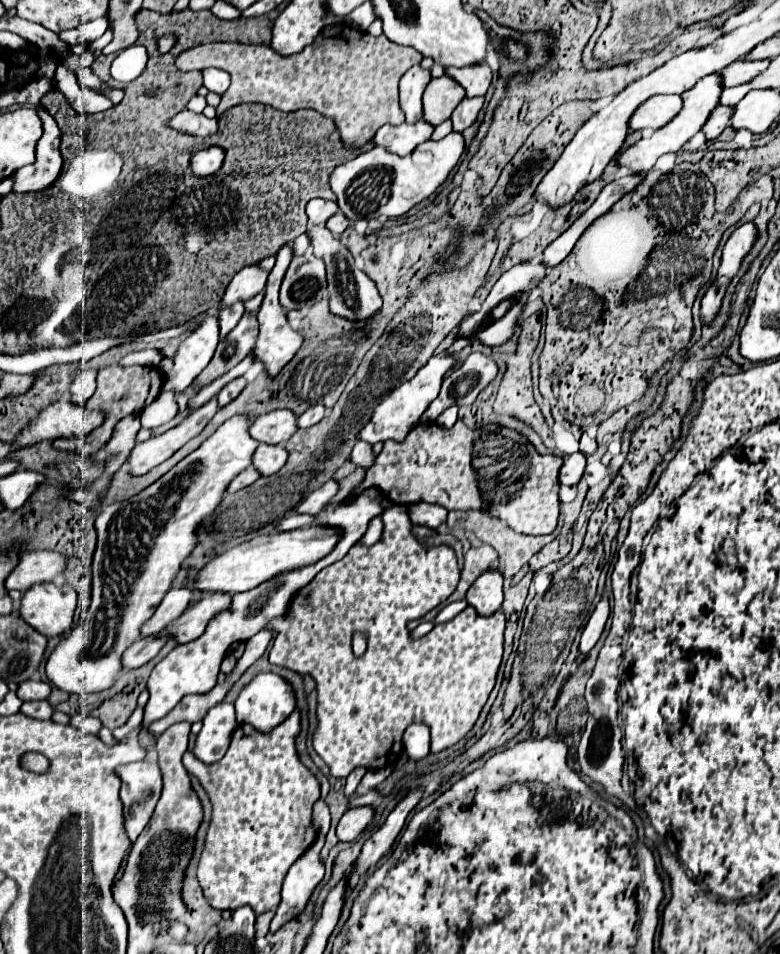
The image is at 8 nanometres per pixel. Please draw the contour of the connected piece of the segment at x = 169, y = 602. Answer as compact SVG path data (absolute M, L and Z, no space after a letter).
M184 567L180 569L180 573L176 575L174 583L172 583L172 589L164 595L162 603L158 605L156 613L150 617L150 621L144 623L144 629L142 629L142 637L146 635L156 635L160 629L164 629L168 623L172 623L176 617L180 617L184 613L184 609L188 607L190 603L190 597L192 597L192 589L190 589L190 577L188 577L188 569L190 567Z

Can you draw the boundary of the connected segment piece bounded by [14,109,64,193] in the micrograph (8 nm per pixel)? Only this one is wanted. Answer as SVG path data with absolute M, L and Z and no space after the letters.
M38 109L44 135L36 145L36 161L32 165L24 165L14 173L14 191L40 191L50 187L62 169L62 155L60 155L60 129L52 115Z

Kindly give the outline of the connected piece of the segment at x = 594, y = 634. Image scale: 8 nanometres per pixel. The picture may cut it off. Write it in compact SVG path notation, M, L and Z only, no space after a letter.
M604 597L604 599L596 605L590 621L586 623L586 627L584 627L584 631L582 631L580 653L588 653L588 651L596 645L596 641L600 639L600 635L602 635L602 631L604 631L604 625L606 625L608 615L610 615L610 607L608 607L608 599Z

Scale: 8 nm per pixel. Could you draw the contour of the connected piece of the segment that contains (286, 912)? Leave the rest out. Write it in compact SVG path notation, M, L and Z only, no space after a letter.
M317 834L315 842L302 856L296 859L294 865L290 867L290 871L288 871L288 875L286 875L286 879L284 879L284 885L282 885L282 901L280 901L278 909L276 909L276 915L274 915L272 925L270 925L270 931L272 931L272 933L276 933L276 931L278 931L282 925L286 925L288 921L296 919L296 913L302 913L302 911L306 909L312 891L314 891L316 885L324 879L324 861L320 858L320 851L325 843L325 838L326 835L322 837L322 835Z

